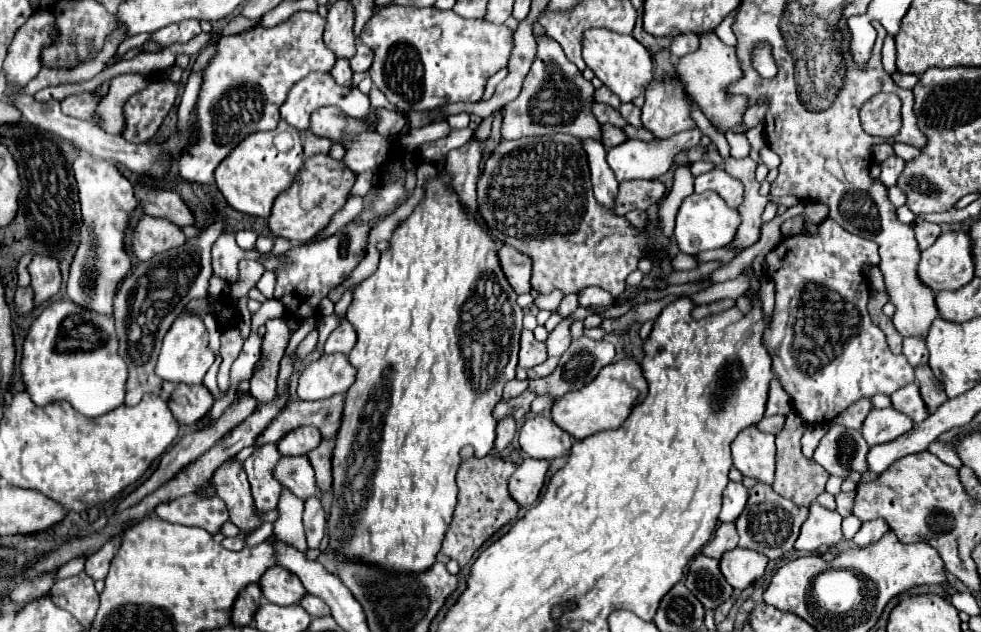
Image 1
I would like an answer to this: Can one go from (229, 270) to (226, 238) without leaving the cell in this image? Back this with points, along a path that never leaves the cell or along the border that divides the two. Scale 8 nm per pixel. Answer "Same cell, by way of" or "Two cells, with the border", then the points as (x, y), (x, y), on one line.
Same cell, by way of (228, 254)

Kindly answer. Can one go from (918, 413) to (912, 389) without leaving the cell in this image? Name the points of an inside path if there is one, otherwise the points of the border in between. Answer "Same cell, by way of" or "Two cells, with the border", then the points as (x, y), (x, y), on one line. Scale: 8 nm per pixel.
Same cell, by way of (919, 413)

